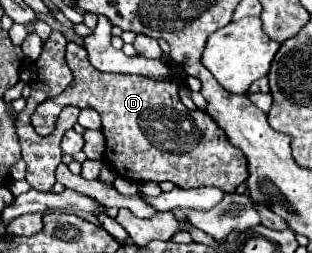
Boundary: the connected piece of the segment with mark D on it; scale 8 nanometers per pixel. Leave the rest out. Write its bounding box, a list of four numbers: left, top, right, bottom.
[33,42,247,192]

